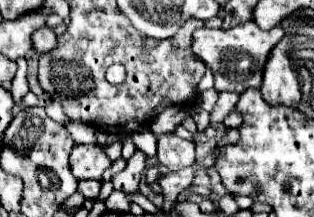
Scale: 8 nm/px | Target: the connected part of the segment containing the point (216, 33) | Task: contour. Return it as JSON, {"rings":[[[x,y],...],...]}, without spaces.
{"rings":[[[247,22],[235,28],[199,28],[193,32],[193,52],[211,68],[215,76],[217,92],[243,92],[247,88],[259,88],[265,60],[271,48],[283,38],[283,28],[275,26],[271,30],[261,30],[257,24]]]}

